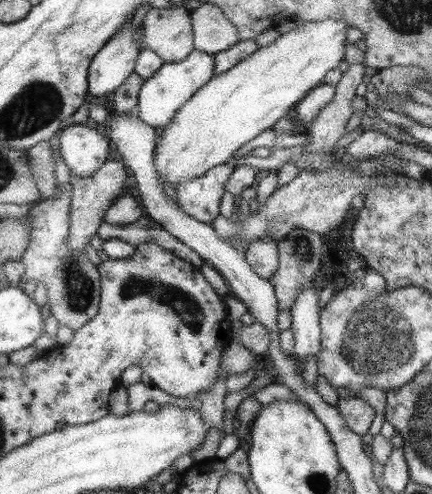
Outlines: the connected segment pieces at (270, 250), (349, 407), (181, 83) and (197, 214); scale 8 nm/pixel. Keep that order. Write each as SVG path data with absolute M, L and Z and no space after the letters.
M261 236L250 242L243 256L252 267L251 270L264 280L267 280L278 268L277 244L272 236Z
M343 396L338 399L335 407L349 430L358 435L367 433L374 417L374 410L369 404L359 397Z
M194 50L185 60L163 64L151 78L145 81L140 90L140 102L137 106L139 117L155 128L169 126L184 104L188 103L195 92L212 78L214 70L213 56L199 50Z
M221 164L199 177L177 183L177 186L173 186L177 204L195 220L209 224L219 215L219 200L226 191L230 176L232 168Z

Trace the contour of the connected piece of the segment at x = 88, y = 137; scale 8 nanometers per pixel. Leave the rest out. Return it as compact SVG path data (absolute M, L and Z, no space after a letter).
M72 124L62 129L59 151L77 176L95 176L113 156L113 143L86 124Z

